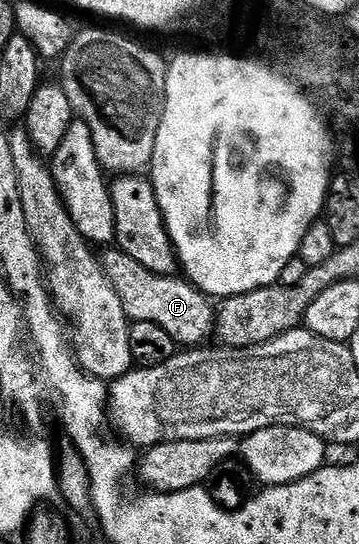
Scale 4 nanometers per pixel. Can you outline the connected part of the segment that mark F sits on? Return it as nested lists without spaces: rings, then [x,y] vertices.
[[[109,249],[101,262],[110,282],[122,301],[124,313],[130,322],[151,322],[158,324],[171,335],[178,346],[197,345],[216,328],[216,310],[212,302],[193,283],[184,278],[161,279],[149,271],[140,260],[127,257],[119,249]]]

